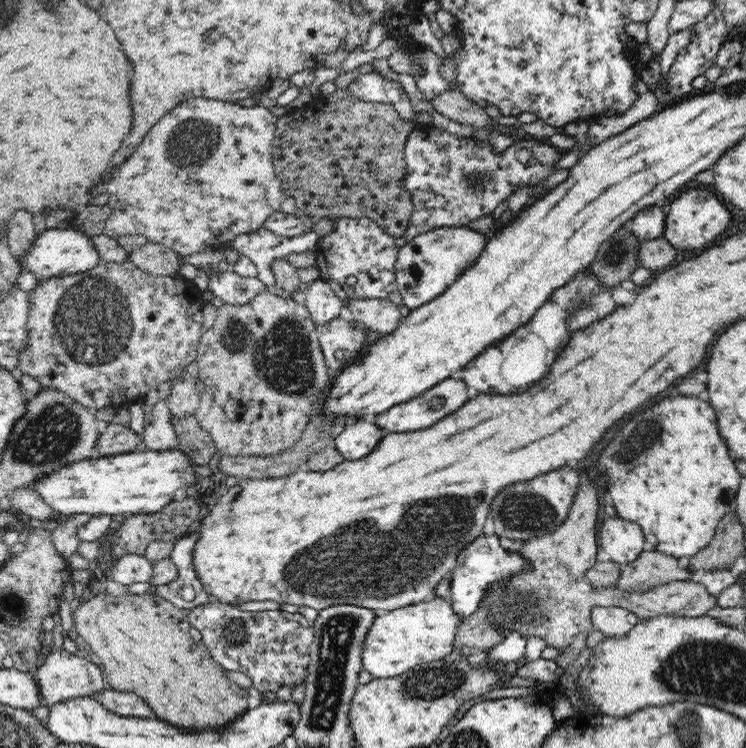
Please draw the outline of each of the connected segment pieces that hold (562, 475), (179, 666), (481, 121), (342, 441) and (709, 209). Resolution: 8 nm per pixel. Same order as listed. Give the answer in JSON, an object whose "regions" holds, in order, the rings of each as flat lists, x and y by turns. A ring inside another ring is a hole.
{"regions":[[[566,464,558,470,539,474,527,481,512,483,499,490,489,506,489,516,494,524,495,534,509,539,541,537,556,530,570,510,578,490,580,474,574,464]],[[153,588,139,595,128,593,118,597,110,595,106,590,100,591,94,597,80,603,71,614,72,633,77,633,77,636,80,636,102,660,100,667,107,687,119,692,132,692,142,697,157,715,157,719,188,732,228,726,248,710,248,692,224,677,225,669,210,657,204,642,194,643,188,634,188,620,184,620,184,615,182,620,178,618,180,609,176,610,176,618,166,614,168,604,172,602,156,593]],[[457,87,435,94,428,101,433,110,456,122,468,123,476,129,482,128,482,126,485,126,488,130,490,129,490,121,493,118,488,117,484,108,466,97]],[[371,419,359,420,339,429,332,448,342,455,344,461,355,461,371,454,384,434,386,431,376,426]],[[688,190,674,200,668,208,664,219,664,232,661,238,670,247,678,248,702,248,716,240,728,228,730,214,728,210,718,202,718,198,704,190]]]}

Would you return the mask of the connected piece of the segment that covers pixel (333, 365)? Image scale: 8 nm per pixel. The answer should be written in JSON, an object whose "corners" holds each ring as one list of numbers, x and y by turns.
{"corners":[[340,317,318,326,317,331,326,364,334,374,363,358,374,338,366,325]]}

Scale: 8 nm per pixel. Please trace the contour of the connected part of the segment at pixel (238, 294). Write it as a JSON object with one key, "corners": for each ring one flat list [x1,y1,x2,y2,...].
{"corners":[[224,265,197,266,207,276,207,289,224,303,238,306,246,305,256,294,267,288,264,283,256,277,240,276,238,271]]}

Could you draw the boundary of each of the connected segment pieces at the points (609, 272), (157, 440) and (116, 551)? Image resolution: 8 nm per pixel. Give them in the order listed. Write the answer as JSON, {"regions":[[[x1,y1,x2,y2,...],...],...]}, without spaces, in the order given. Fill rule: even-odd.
{"regions":[[[628,225,618,230,602,247,599,248,594,262,589,266,589,274,593,274,602,288,613,288,630,278,633,270,640,267,637,261,637,247,640,246,640,240,636,239]],[[159,400,147,416,144,433,141,435,142,449,147,451,165,452,177,449,177,436,169,421,172,415,167,404]],[[187,496,182,501,170,500,166,506,155,513,142,513,125,516,125,521,119,528,119,531,113,537,112,552,116,557,125,554,144,555,146,546,150,541,171,541,174,542,176,536,182,537,186,530,192,526,198,526,200,506,198,500,192,496]]]}

